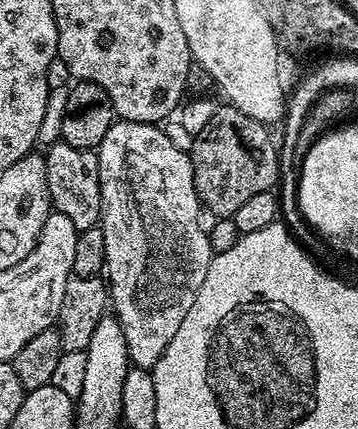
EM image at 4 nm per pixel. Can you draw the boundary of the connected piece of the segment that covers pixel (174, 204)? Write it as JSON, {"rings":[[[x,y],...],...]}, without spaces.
{"rings":[[[116,121],[100,141],[99,176],[103,194],[101,226],[105,233],[105,279],[109,284],[109,303],[125,333],[125,345],[136,367],[154,369],[169,341],[181,329],[185,313],[193,309],[205,273],[209,273],[211,237],[199,220],[201,204],[193,181],[191,156],[169,141],[162,126],[153,123]]]}

